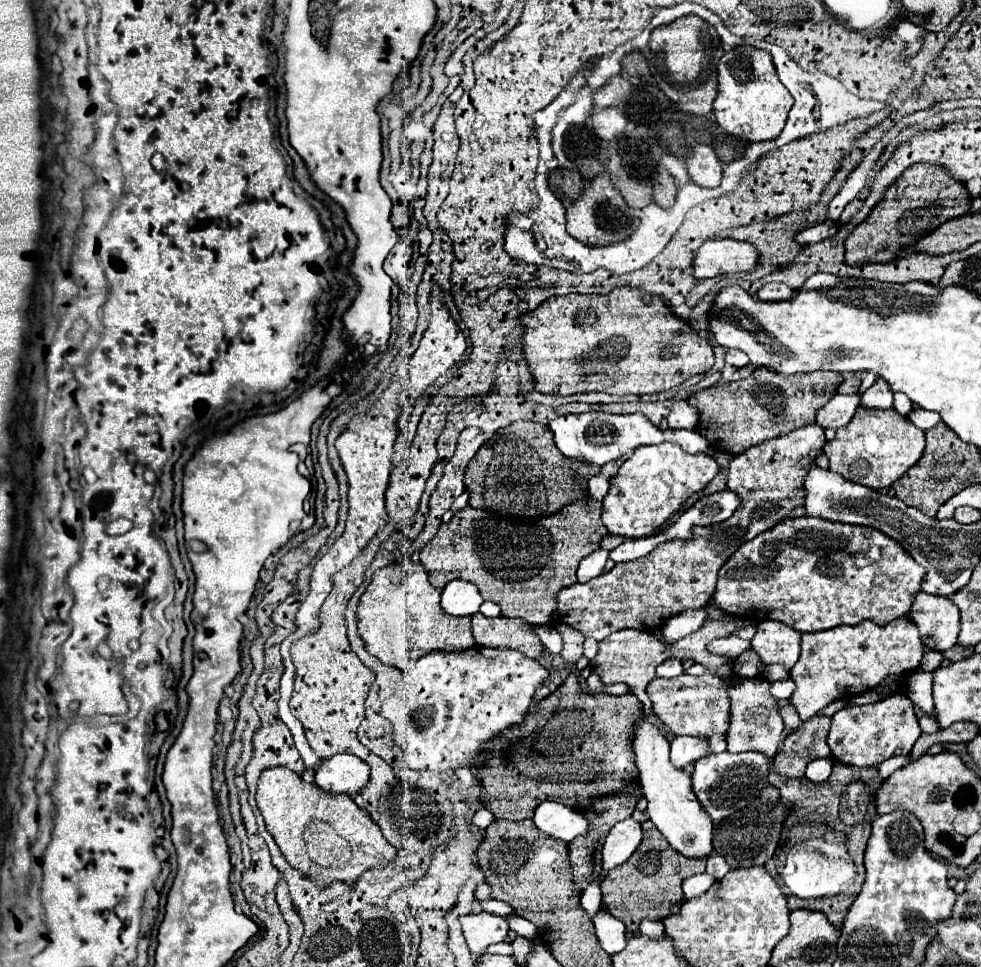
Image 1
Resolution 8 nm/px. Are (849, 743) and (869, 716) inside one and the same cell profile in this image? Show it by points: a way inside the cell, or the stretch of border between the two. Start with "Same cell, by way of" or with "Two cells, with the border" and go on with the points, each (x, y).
Same cell, by way of (858, 742)

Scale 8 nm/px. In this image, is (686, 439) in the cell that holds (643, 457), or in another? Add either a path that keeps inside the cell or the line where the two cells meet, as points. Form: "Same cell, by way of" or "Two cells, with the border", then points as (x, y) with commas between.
Two cells, with the border (629, 455), (634, 453), (636, 448), (645, 445), (660, 445), (666, 442), (677, 444), (681, 451), (688, 454), (704, 453), (713, 455)

